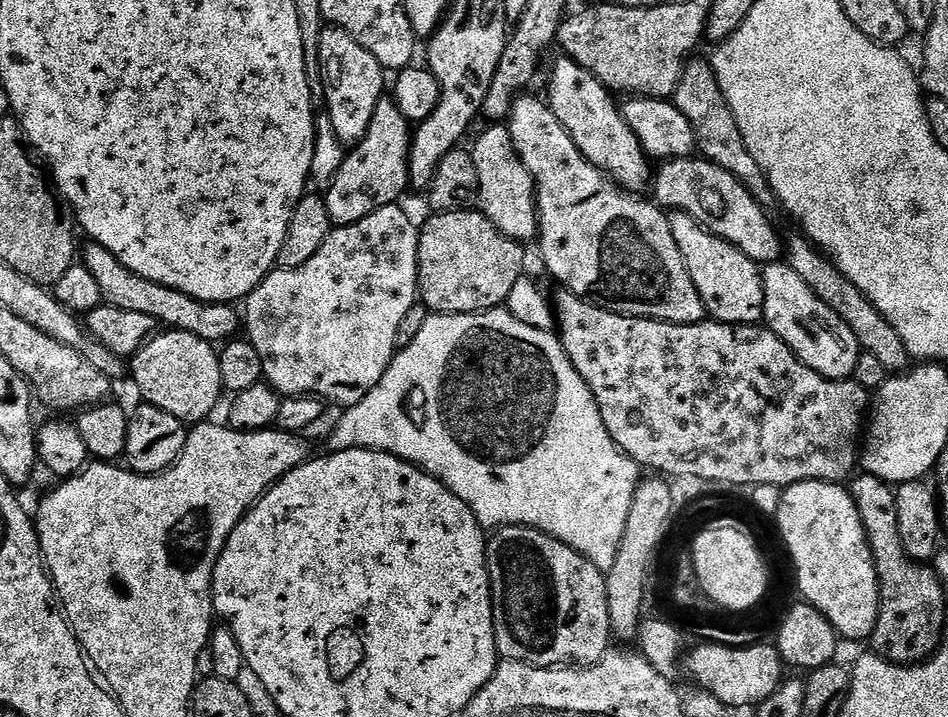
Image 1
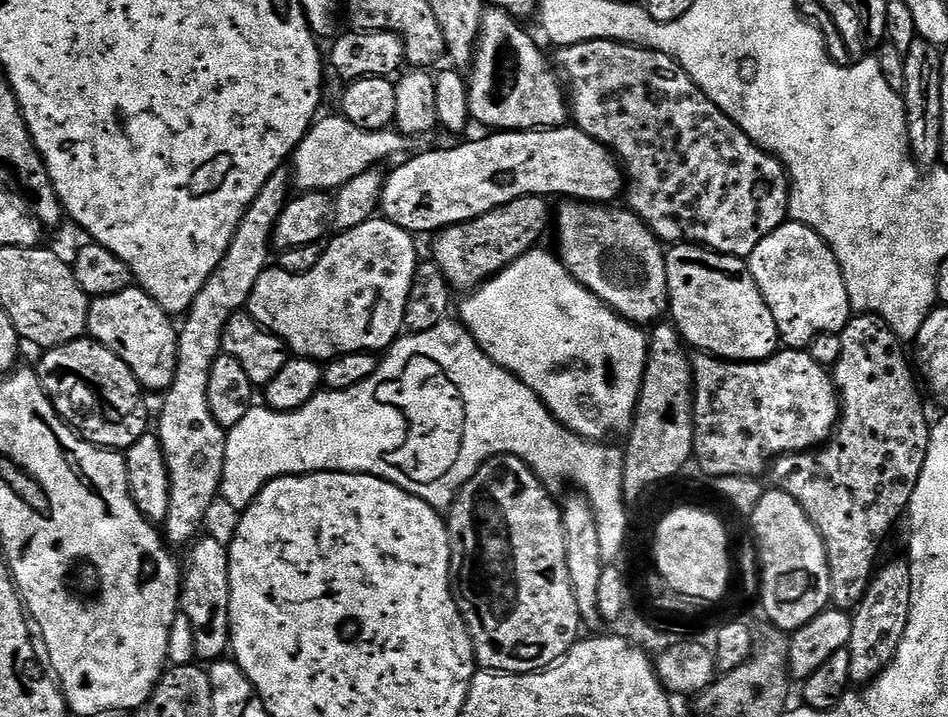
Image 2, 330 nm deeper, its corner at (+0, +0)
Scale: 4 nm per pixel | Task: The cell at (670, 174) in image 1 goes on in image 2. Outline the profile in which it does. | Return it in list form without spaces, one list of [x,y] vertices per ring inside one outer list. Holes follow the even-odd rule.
[[[565,126],[563,128],[546,128],[534,132],[502,132],[499,130],[493,131],[491,134],[484,134],[481,140],[472,140],[469,144],[460,144],[457,148],[440,148],[437,152],[424,152],[421,156],[416,156],[413,160],[408,160],[405,164],[400,164],[391,173],[387,173],[384,181],[384,189],[380,195],[379,211],[382,213],[383,219],[394,222],[398,226],[402,226],[402,230],[413,234],[419,232],[429,232],[435,234],[442,228],[449,228],[452,224],[461,224],[467,220],[478,218],[482,214],[486,214],[495,208],[506,206],[510,202],[514,202],[523,196],[543,196],[545,198],[553,198],[552,196],[564,196],[560,198],[571,198],[576,202],[589,202],[591,204],[602,204],[605,206],[611,205],[613,202],[621,199],[622,193],[626,188],[626,175],[621,165],[621,161],[617,159],[615,153],[608,146],[600,141],[596,141],[575,126]]]

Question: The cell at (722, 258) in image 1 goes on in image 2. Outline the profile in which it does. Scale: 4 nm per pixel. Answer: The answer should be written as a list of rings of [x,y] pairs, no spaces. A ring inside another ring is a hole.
[[[673,243],[666,252],[666,278],[670,320],[689,349],[717,356],[719,360],[765,360],[781,347],[774,314],[770,314],[770,306],[766,306],[766,298],[762,298],[758,282],[754,282],[741,257],[727,256],[698,244]]]

